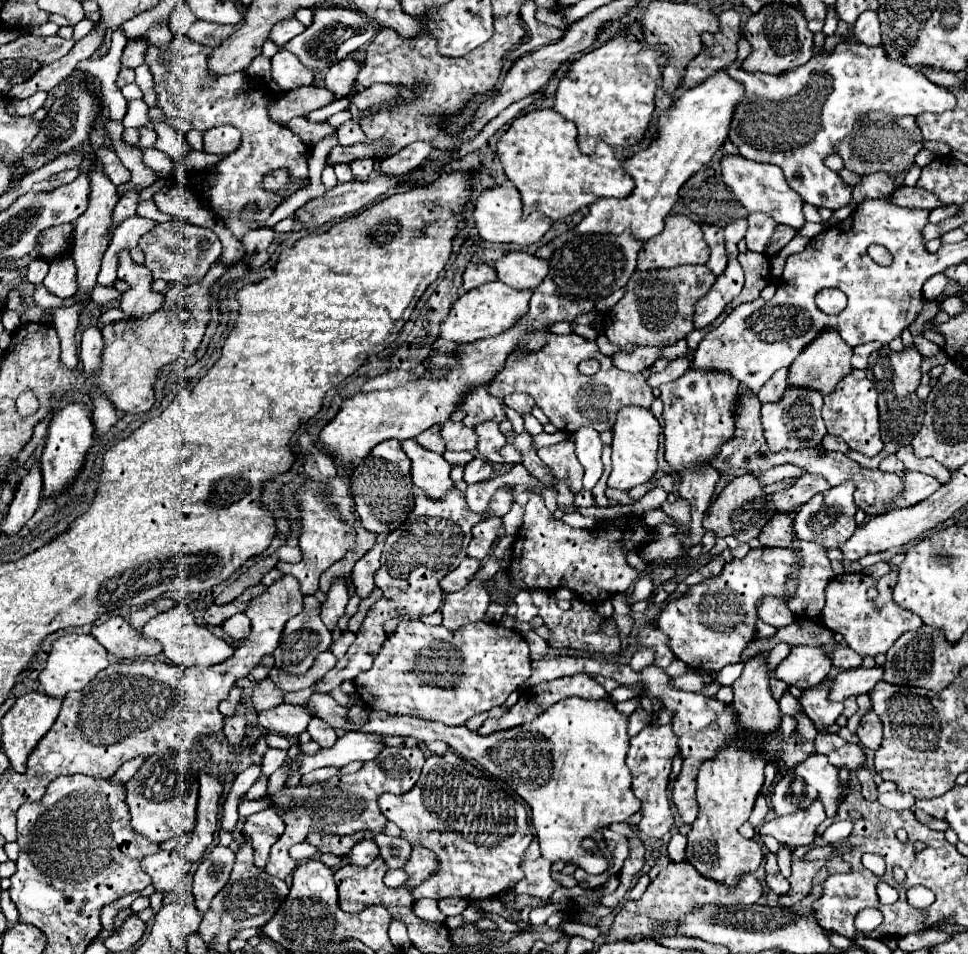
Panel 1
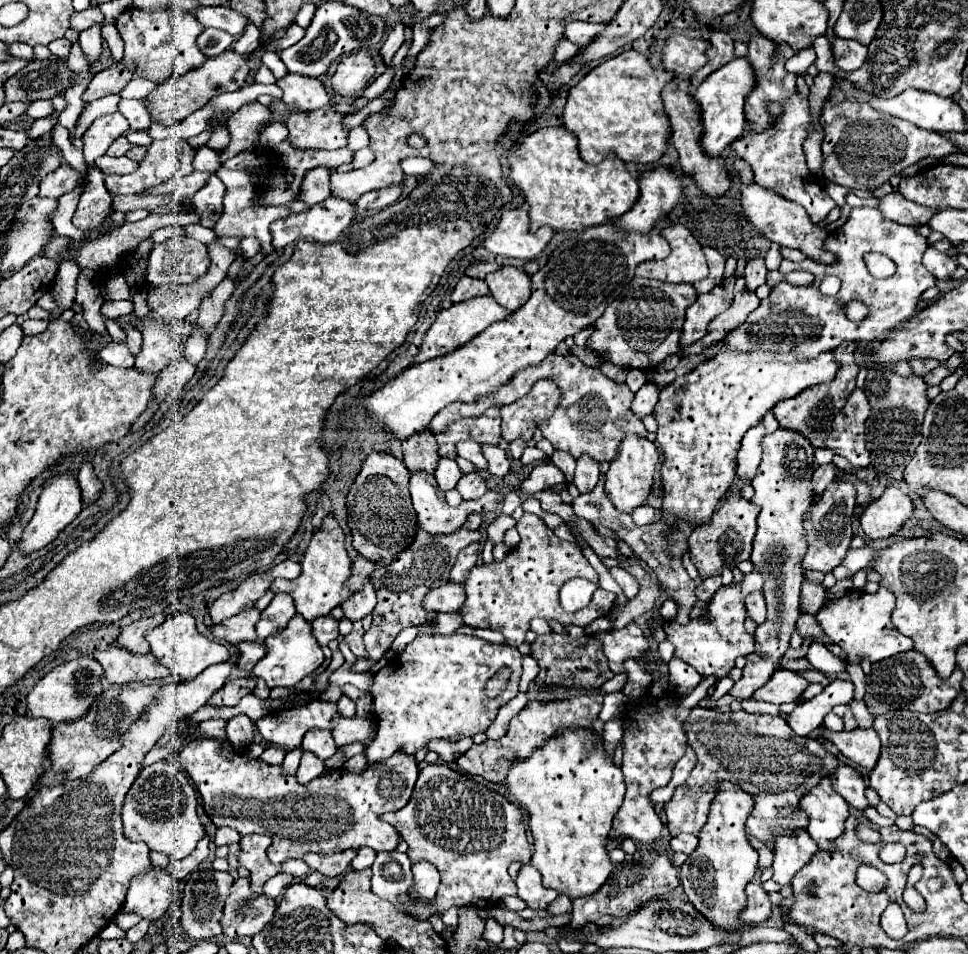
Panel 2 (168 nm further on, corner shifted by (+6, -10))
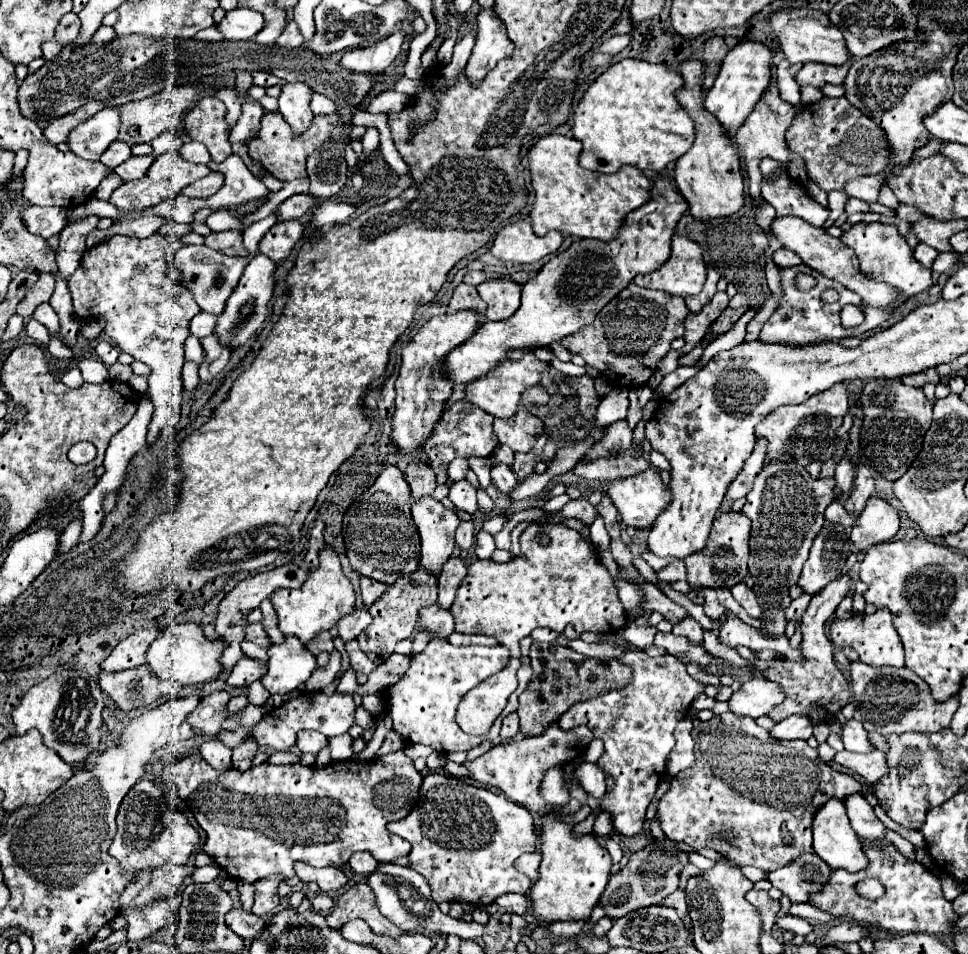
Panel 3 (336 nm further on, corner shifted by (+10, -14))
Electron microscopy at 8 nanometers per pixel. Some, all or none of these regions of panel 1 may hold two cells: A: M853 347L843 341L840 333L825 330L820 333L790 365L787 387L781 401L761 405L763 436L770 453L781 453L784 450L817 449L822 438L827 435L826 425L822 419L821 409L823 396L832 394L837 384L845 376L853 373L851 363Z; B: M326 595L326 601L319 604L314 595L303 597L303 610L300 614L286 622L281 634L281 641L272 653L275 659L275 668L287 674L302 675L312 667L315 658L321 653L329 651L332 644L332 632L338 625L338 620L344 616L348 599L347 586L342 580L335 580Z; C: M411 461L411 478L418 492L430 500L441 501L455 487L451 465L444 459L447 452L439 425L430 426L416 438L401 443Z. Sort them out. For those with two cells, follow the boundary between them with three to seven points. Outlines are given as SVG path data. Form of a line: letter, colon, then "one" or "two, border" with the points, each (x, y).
A: two, border (788, 388), (809, 388), (823, 395)
B: two, border (321, 604), (319, 616), (330, 633)
C: two, border (412, 439), (427, 449), (443, 454)

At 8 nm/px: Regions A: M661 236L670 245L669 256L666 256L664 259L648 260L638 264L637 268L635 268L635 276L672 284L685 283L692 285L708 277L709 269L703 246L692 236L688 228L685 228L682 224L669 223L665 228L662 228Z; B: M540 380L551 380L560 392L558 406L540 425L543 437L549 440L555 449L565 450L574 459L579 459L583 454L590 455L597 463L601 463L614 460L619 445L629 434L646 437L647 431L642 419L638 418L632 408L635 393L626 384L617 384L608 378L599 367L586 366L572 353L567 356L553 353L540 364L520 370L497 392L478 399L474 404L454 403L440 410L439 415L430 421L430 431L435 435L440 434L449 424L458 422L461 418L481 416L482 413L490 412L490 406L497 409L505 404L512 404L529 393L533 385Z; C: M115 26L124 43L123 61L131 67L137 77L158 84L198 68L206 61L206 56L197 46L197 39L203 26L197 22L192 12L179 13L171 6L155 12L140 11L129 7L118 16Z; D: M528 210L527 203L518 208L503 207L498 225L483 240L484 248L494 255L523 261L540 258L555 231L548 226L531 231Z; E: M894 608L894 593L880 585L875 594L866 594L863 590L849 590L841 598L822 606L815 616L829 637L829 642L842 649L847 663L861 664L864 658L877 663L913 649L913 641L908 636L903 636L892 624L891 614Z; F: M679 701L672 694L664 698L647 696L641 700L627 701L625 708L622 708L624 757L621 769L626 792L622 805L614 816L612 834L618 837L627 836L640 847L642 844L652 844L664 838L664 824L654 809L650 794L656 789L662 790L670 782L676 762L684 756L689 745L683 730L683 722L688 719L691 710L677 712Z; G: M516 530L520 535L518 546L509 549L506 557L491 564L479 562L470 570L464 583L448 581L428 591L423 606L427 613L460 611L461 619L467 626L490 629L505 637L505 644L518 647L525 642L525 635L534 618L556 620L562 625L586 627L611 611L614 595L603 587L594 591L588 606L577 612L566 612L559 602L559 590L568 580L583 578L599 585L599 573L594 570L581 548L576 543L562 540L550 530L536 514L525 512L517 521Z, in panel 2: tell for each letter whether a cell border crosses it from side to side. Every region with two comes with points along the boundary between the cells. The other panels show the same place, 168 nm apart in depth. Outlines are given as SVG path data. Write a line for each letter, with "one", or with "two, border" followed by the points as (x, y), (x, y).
A: one
B: one
C: one
D: one
E: one
F: one
G: two, border (463, 583), (465, 600), (459, 607), (459, 610)

